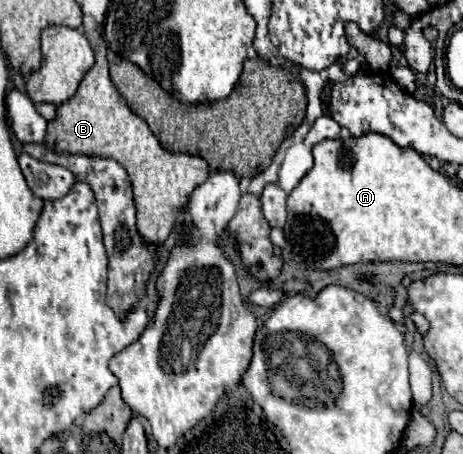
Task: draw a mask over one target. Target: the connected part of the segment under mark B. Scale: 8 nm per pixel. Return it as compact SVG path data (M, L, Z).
M88 16L84 20L84 34L94 50L96 62L80 82L76 94L58 106L56 120L48 122L45 144L59 154L84 154L118 160L128 172L134 188L134 204L138 210L136 228L148 244L160 246L182 216L192 190L208 178L208 164L200 156L174 154L160 146L148 124L128 108L114 88L108 76L106 42L102 40L102 32L96 30L94 20Z

